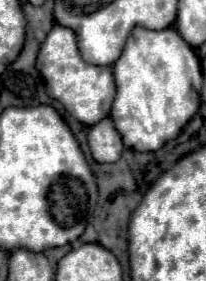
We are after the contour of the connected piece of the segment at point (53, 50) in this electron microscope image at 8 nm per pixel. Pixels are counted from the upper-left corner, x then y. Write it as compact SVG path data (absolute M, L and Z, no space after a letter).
M55 25L47 39L41 45L41 51L37 55L37 69L47 81L47 95L57 99L71 117L75 117L83 125L99 123L99 119L105 119L111 111L111 103L115 97L115 81L111 67L99 67L89 65L81 59L77 49L75 33L69 27Z

